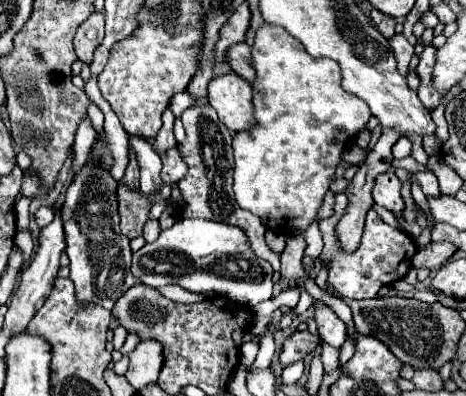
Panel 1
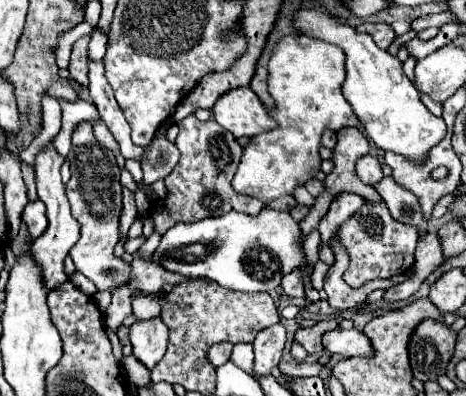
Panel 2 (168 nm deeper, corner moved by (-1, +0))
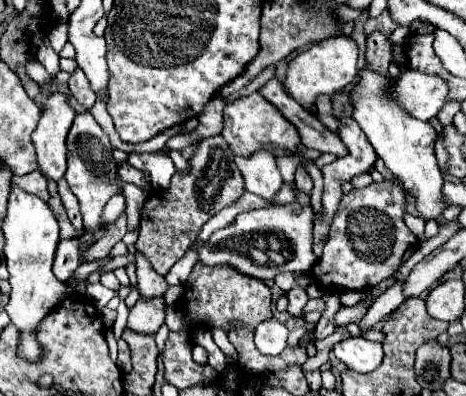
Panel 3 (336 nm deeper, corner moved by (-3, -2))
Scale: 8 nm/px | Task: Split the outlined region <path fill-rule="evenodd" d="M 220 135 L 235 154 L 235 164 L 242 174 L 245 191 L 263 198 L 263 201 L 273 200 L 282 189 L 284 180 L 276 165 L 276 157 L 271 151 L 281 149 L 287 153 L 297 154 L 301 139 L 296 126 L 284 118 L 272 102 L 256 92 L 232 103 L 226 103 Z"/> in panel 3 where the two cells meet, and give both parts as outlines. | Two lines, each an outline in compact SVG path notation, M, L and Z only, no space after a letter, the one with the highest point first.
M259 92L226 103L223 110L223 129L220 133L235 157L248 158L259 153L259 150L285 150L287 153L297 154L301 146L301 139L296 126L282 116L276 106L269 102Z
M259 150L248 158L235 157L235 164L242 174L245 191L263 198L263 201L273 200L284 185L271 151Z

